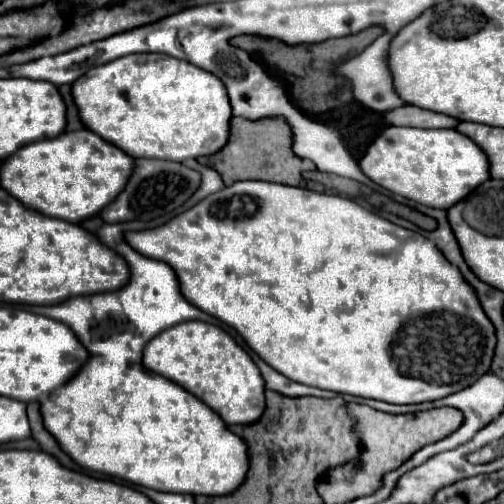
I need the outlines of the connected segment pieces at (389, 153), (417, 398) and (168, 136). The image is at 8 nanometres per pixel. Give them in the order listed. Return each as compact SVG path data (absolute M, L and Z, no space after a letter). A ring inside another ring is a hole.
M386 127L368 147L360 169L376 185L436 209L448 209L490 177L486 155L454 129Z
M238 181L238 183L234 183L234 185L230 185L230 187L224 187L224 189L222 189L222 191L218 191L218 193L212 193L212 195L208 195L208 197L206 197L206 199L202 199L202 201L200 201L200 203L196 203L196 205L194 205L194 207L192 207L192 209L188 209L188 211L184 211L184 213L180 213L180 215L176 215L176 217L174 217L174 219L170 219L170 221L168 221L168 223L164 223L164 225L160 225L160 227L154 227L154 229L146 229L146 231L130 231L130 233L126 233L126 235L124 235L124 237L126 237L126 243L128 243L128 245L130 245L130 247L132 247L132 249L136 249L136 251L138 251L138 253L142 253L142 255L144 255L144 257L150 257L150 259L158 259L158 261L164 261L164 263L168 263L168 265L170 265L170 267L172 267L172 269L174 269L174 273L176 273L176 277L178 277L178 283L180 283L180 291L182 291L182 295L184 295L184 297L186 297L186 301L188 301L188 303L192 303L192 305L194 305L194 307L198 307L198 309L202 309L202 311L204 311L204 313L208 313L208 315L212 315L212 317L218 317L218 319L220 319L220 321L222 321L222 323L226 323L226 325L230 325L230 327L234 327L234 329L236 329L236 331L238 331L238 335L240 335L240 337L242 337L242 339L244 339L244 341L246 341L246 345L248 345L248 347L250 347L250 349L252 349L252 351L254 351L254 353L258 353L258 357L260 357L260 359L264 359L264 361L266 361L266 363L268 363L268 365L270 365L270 367L272 367L272 369L276 369L276 371L278 371L278 373L282 373L282 375L284 375L284 377L288 377L288 379L292 379L292 381L298 381L298 383L304 383L304 385L310 385L310 387L320 387L320 389L328 389L328 391L334 391L334 393L348 393L348 395L356 395L356 397L364 397L364 399L378 399L378 401L386 401L386 403L398 403L398 405L408 405L408 403L424 403L424 401L434 401L434 399L442 399L442 397L446 397L446 395L450 395L450 393L456 393L456 389L464 389L464 387L466 387L466 385L472 385L472 383L474 383L474 381L476 381L476 379L478 379L478 377L482 377L482 375L484 375L484 373L486 373L486 371L488 371L488 367L490 367L490 361L492 361L492 355L494 355L494 347L496 347L496 337L494 337L494 325L490 325L490 319L488 319L488 317L486 317L486 315L484 315L484 313L482 313L482 307L480 307L480 305L478 305L478 297L474 297L474 289L470 289L470 285L466 285L466 281L462 281L462 275L460 275L460 273L458 273L458 269L454 269L454 265L450 265L450 263L448 263L448 261L446 261L446 257L442 257L442 253L438 253L438 249L434 249L434 243L430 243L430 241L426 241L426 239L424 239L424 237L422 237L422 235L418 235L418 233L414 233L414 231L408 231L408 229L404 229L404 227L398 227L398 225L394 225L394 223L390 223L390 221L386 221L386 219L382 219L382 217L378 217L378 215L376 215L376 213L372 213L372 211L368 211L368 209L364 209L364 207L360 207L360 205L358 205L358 203L354 203L354 201L350 201L350 199L344 199L344 197L338 197L338 195L322 195L322 193L314 193L314 191L308 191L308 189L300 189L300 187L286 187L286 185L278 185L278 183L274 183L274 185L270 185L270 183L266 183L266 181ZM410 319L416 319L416 321L422 321L422 323L418 323L418 329L416 329L416 325L414 325L414 329L400 329L400 327L402 327L402 325L404 325L404 323L406 323L406 321L410 321Z
M128 55L98 65L74 81L72 97L84 127L132 159L196 159L220 151L228 141L232 109L222 81L168 55Z

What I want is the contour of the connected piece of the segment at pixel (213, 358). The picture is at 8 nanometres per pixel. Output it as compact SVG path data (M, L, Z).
M186 321L154 337L144 349L144 367L178 383L206 403L226 425L258 421L264 403L264 379L250 355L220 327L204 321Z

